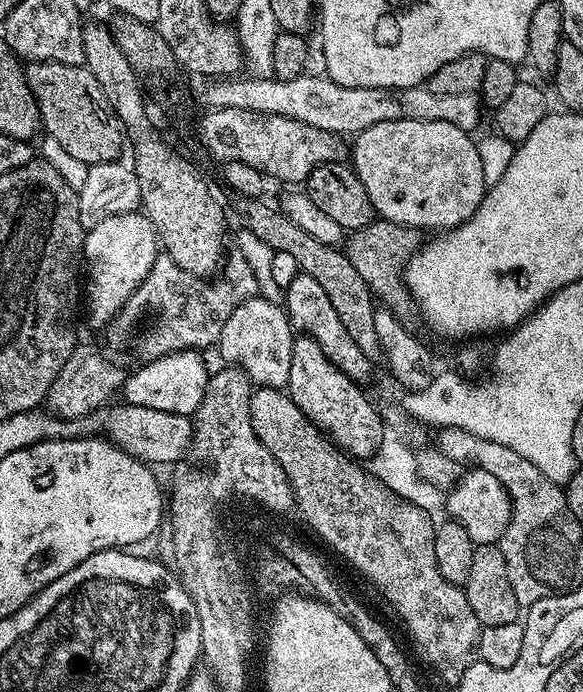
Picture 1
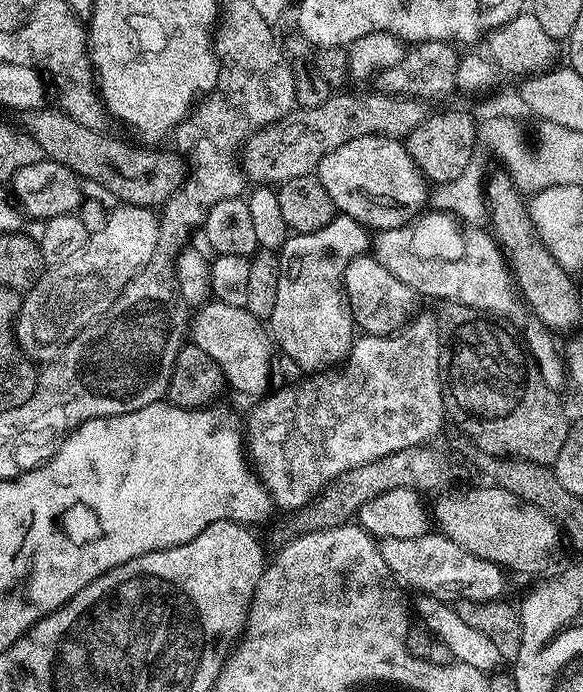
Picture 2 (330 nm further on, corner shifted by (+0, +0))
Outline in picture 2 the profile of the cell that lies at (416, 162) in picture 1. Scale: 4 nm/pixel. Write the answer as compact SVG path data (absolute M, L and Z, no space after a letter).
M395 136L354 138L326 154L315 175L326 186L337 213L354 218L369 230L401 228L421 215L430 200L429 181L408 152L407 143Z

